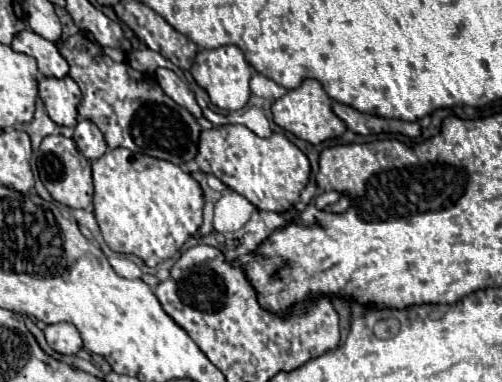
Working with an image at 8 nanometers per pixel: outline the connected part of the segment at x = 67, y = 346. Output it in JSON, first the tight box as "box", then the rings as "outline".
{"box":[43,324,83,354],"outline":[[[51,324],[43,330],[47,344],[59,354],[77,354],[83,348],[83,340],[79,340],[79,332],[75,332],[73,324]]]}

